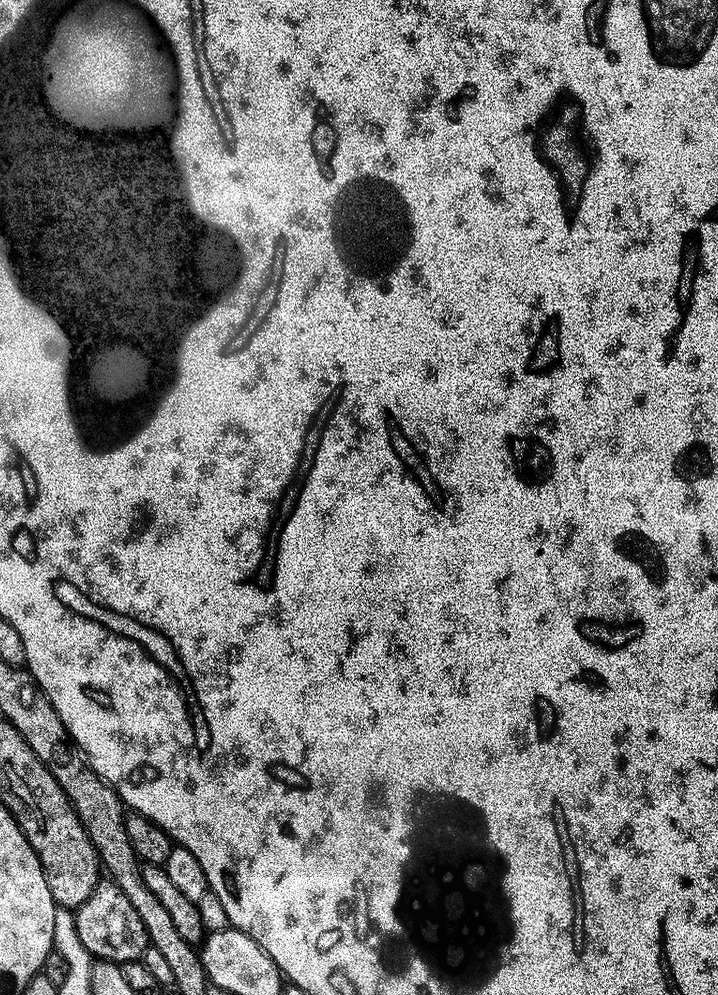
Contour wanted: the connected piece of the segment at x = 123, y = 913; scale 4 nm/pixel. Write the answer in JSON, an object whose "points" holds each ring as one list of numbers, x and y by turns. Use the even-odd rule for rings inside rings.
{"points":[[102,880,94,894,77,909,76,924,84,948,93,959,118,965,141,961,151,947,142,920,121,888,111,880]]}

